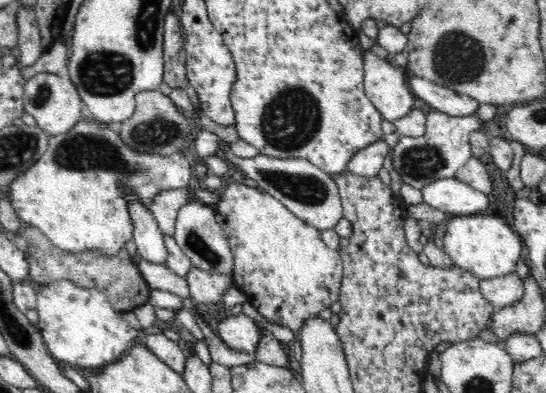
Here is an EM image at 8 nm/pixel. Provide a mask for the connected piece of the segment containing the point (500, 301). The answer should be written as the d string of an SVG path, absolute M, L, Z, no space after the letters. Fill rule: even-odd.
M508 273L502 277L479 280L482 295L496 309L514 305L518 299L524 297L524 282L515 273Z

